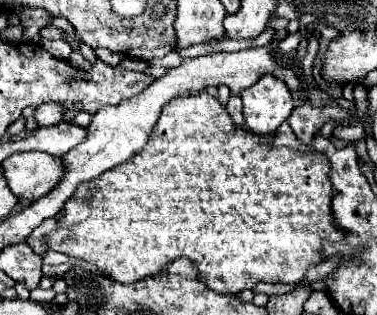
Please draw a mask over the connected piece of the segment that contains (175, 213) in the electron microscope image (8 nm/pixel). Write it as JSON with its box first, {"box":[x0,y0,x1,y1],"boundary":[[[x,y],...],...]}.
{"box":[43,92,343,294],"boundary":[[[199,92],[193,96],[185,98],[175,98],[167,106],[163,106],[163,114],[159,116],[159,122],[155,124],[155,130],[151,132],[151,138],[147,140],[147,146],[135,154],[135,158],[121,162],[119,166],[113,166],[111,170],[103,172],[99,178],[83,182],[77,186],[75,194],[65,202],[61,214],[57,216],[57,232],[45,234],[43,240],[45,244],[61,254],[81,258],[97,266],[99,272],[107,274],[111,280],[121,282],[121,284],[133,284],[145,276],[157,274],[163,270],[169,262],[185,256],[197,266],[197,278],[203,280],[211,290],[219,294],[237,294],[247,288],[255,288],[257,282],[283,282],[283,284],[295,284],[299,282],[309,266],[321,264],[321,248],[323,242],[341,242],[343,240],[343,230],[337,230],[333,226],[333,214],[331,214],[331,180],[329,180],[329,160],[325,154],[315,152],[299,152],[293,148],[275,148],[271,146],[273,134],[271,136],[257,136],[249,130],[237,130],[233,126],[231,116],[227,114],[225,106],[217,102],[215,96],[207,92]]]}

